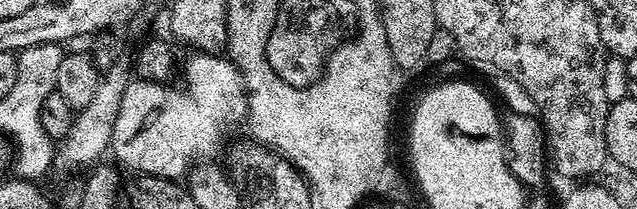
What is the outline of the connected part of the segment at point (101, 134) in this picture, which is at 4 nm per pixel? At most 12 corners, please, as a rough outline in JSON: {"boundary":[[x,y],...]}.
{"boundary":[[133,72],[102,73],[89,106],[74,113],[58,141],[54,171],[104,159]]}

